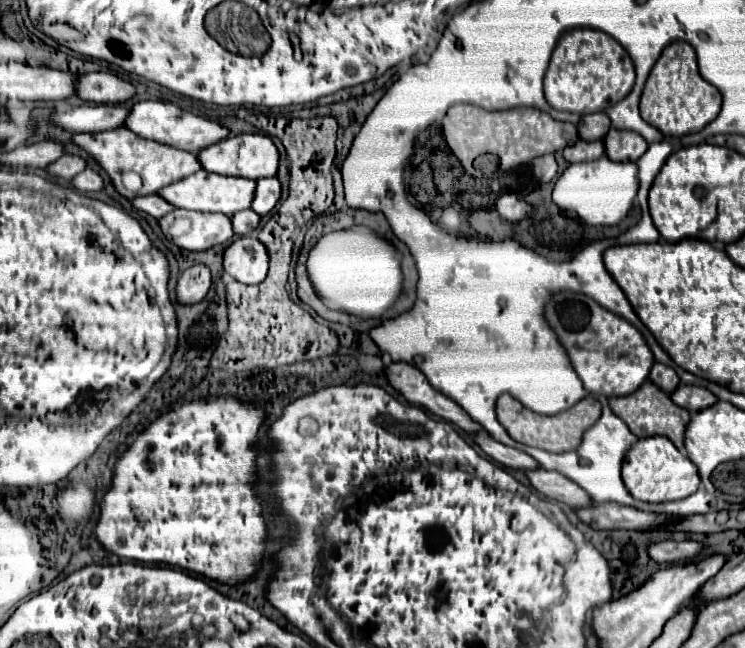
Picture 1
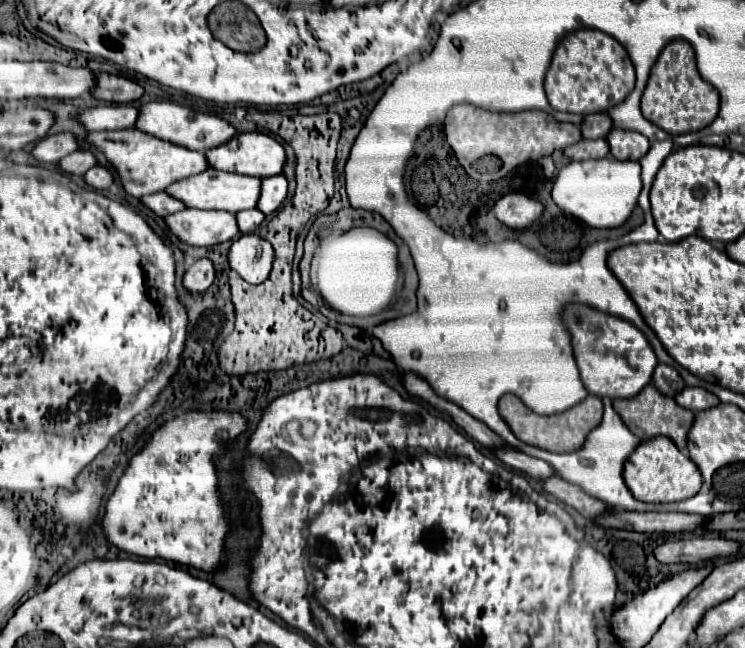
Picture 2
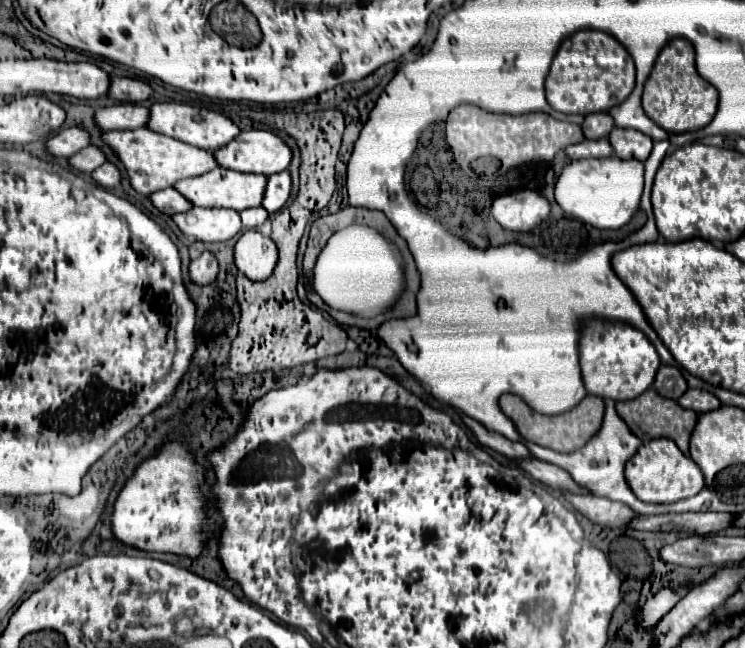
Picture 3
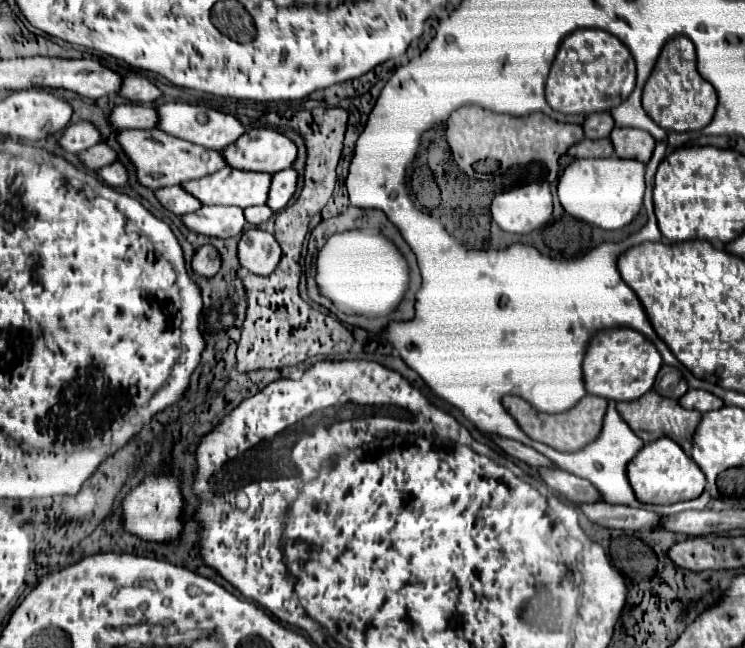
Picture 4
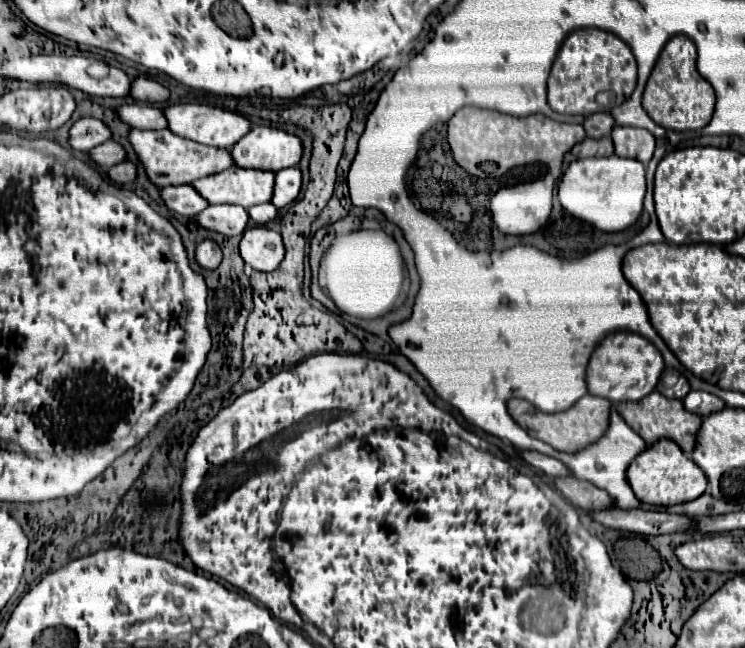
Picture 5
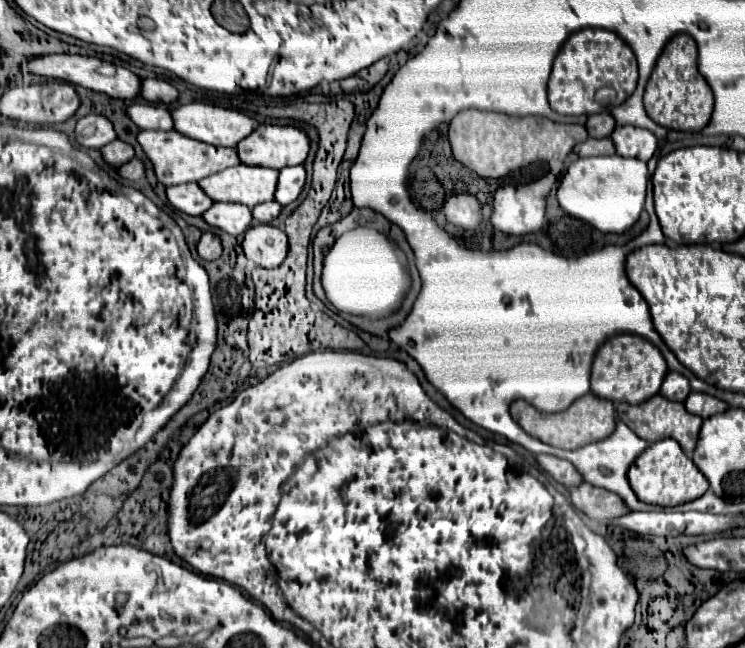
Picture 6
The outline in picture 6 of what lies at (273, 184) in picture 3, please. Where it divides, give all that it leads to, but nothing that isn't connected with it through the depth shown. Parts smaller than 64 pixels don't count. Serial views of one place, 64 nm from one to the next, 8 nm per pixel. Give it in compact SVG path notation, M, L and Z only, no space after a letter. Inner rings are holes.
M292 166L292 168L280 170L274 200L278 200L282 206L292 204L300 196L304 182L306 182L306 172L302 166Z

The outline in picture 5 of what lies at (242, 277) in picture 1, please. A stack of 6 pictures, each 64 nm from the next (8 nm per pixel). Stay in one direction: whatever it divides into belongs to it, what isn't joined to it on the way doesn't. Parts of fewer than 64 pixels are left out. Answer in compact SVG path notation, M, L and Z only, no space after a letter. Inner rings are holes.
M250 226L240 240L240 256L254 270L272 272L284 258L282 236L264 226Z

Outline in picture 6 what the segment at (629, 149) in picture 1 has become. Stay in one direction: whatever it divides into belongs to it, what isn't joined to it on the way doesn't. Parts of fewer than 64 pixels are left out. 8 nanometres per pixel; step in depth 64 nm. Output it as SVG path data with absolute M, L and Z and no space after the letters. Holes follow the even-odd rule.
M618 126L612 136L616 154L622 154L626 158L638 158L642 162L648 162L656 150L656 136L638 126Z

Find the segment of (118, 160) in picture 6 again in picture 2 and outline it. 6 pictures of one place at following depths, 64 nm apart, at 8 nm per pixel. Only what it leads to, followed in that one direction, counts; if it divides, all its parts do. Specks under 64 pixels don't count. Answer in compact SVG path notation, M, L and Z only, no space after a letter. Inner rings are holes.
M74 152L74 154L68 154L66 158L62 158L58 162L58 168L70 176L82 176L86 170L90 170L92 166L96 164L92 152Z

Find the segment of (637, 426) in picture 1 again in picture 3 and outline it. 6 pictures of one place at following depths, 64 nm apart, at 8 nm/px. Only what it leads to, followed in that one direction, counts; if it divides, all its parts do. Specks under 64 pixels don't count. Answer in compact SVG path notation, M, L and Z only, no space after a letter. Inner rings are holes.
M648 388L646 392L642 392L638 398L634 400L626 400L626 402L616 402L616 412L620 414L620 418L628 424L628 428L632 430L632 434L636 434L640 440L652 440L652 438L670 438L676 442L676 446L688 454L688 442L690 442L690 434L692 428L698 420L698 414L694 410L686 410L682 406L678 406L676 400L670 398L662 398L654 388Z

